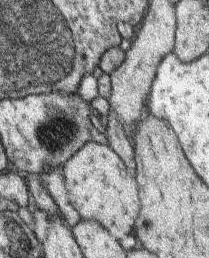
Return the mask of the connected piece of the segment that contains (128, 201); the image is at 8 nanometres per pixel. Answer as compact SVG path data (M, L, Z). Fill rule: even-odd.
M93 140L85 143L64 164L63 177L65 177L67 186L73 189L73 195L83 197L87 201L95 201L93 205L97 205L97 213L103 213L103 217L97 217L97 219L99 219L99 223L111 235L120 240L125 235L131 234L133 225L135 225L135 219L137 219L137 213L139 213L137 183L135 183L135 177L127 171L127 167L123 165L123 161L115 153L115 150L111 149L109 144L105 145L94 142ZM89 171L103 175L101 181L87 179L87 173ZM69 179L73 179L73 183L69 183ZM101 203L107 205L107 211L99 211L99 205Z

